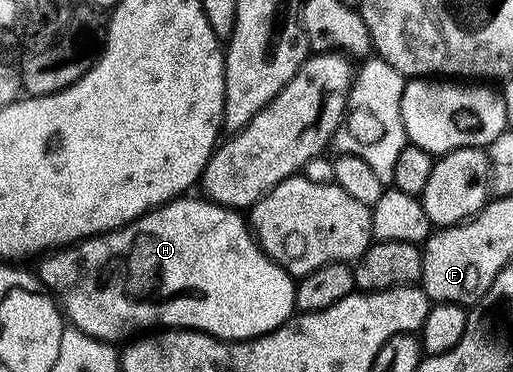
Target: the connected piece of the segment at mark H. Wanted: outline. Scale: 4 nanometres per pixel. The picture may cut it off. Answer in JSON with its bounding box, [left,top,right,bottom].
[36,194,295,342]

